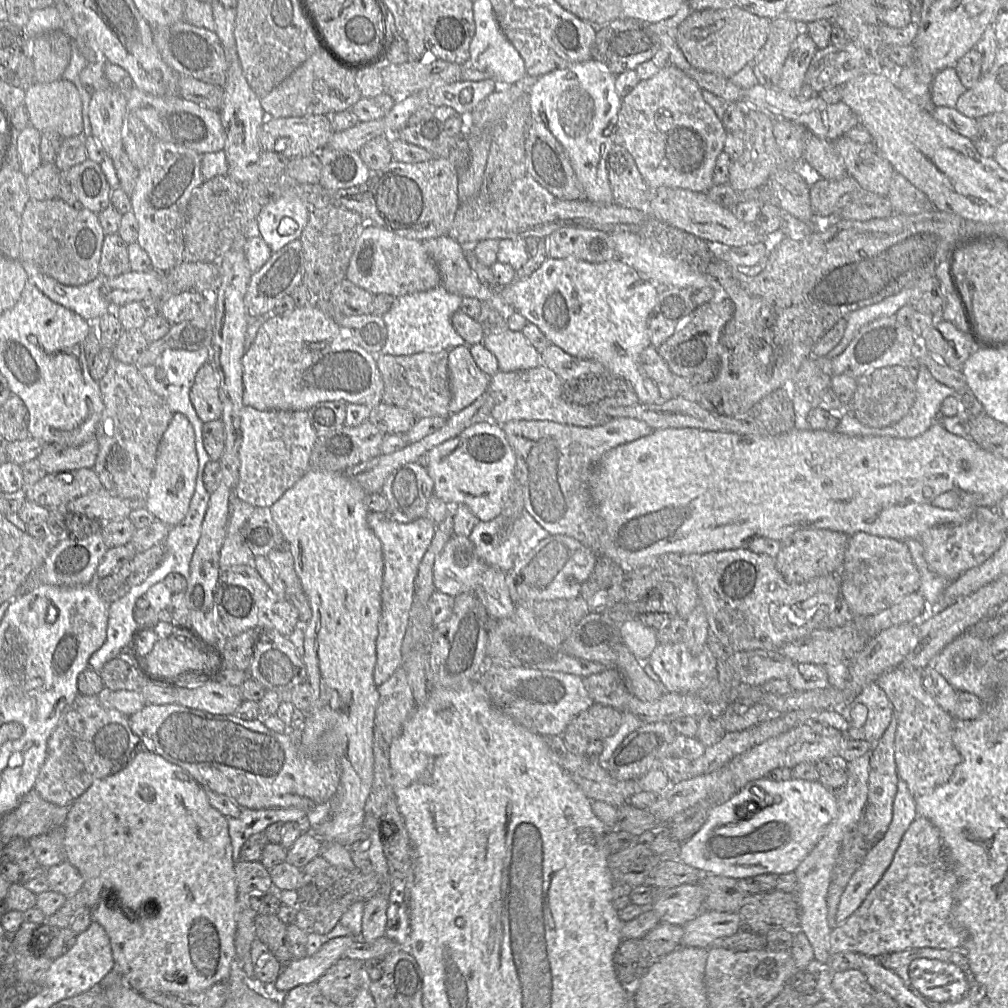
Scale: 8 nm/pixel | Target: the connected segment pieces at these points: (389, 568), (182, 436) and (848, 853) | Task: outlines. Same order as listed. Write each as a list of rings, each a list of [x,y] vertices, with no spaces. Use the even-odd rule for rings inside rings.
[[[372,511],[367,515],[367,523],[381,541],[384,562],[381,615],[378,622],[376,663],[373,672],[374,683],[378,687],[402,666],[401,645],[413,603],[415,578],[419,564],[433,540],[437,525],[426,517],[399,523],[388,519],[383,512]]]
[[[174,413],[159,443],[156,463],[146,495],[145,507],[169,527],[180,523],[187,514],[195,491],[199,461],[195,430],[187,416]]]
[[[893,714],[891,722],[872,748],[868,776],[868,795],[860,819],[845,835],[834,865],[831,883],[827,894],[828,919],[830,928],[837,927],[835,917],[841,895],[853,873],[859,868],[867,853],[885,835],[893,816],[893,801],[897,792],[898,774],[894,760],[894,741],[897,730],[897,718]]]

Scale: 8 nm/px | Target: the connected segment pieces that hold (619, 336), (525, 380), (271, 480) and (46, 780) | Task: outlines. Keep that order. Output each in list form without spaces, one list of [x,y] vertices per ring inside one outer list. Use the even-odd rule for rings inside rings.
[[[448,235],[432,238],[423,242],[441,275],[441,285],[461,297],[473,297],[488,303],[504,313],[518,312],[529,322],[535,324],[551,344],[566,353],[600,362],[611,374],[627,381],[636,393],[641,404],[662,404],[656,383],[643,369],[640,356],[651,345],[648,319],[657,303],[659,291],[657,284],[640,277],[637,270],[618,257],[617,259],[590,263],[573,257],[555,259],[548,257],[541,266],[527,278],[517,278],[509,285],[489,287],[483,284],[469,266],[461,245]]]
[[[541,362],[531,369],[498,371],[491,376],[487,392],[494,400],[490,420],[499,425],[513,420],[549,420],[566,425],[591,427],[603,425],[611,419],[598,405],[579,405],[565,400],[563,381]]]
[[[244,406],[239,480],[235,497],[256,507],[271,507],[310,468],[309,460],[318,434],[306,410],[261,411]]]
[[[78,693],[48,740],[47,758],[34,788],[49,803],[71,805],[96,780],[119,772],[143,750],[140,738],[130,727],[128,716],[106,707],[98,695]]]

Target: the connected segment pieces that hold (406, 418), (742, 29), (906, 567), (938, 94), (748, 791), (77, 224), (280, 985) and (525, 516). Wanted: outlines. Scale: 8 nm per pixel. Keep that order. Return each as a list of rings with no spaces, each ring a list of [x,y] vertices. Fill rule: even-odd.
[[[382,402],[371,407],[368,418],[385,435],[407,433],[418,420],[411,411]]]
[[[735,6],[692,11],[677,28],[676,44],[693,68],[730,79],[751,63],[764,46],[770,21]]]
[[[858,532],[848,536],[840,569],[840,598],[854,617],[877,614],[918,591],[920,575],[904,541]]]
[[[955,67],[946,68],[940,71],[932,82],[931,100],[936,107],[955,108],[958,98],[966,90],[957,75]]]
[[[763,777],[749,782],[727,801],[709,809],[707,820],[702,827],[690,839],[682,843],[679,852],[679,859],[685,864],[700,869],[705,873],[735,879],[741,879],[759,874],[780,875],[790,873],[795,871],[799,864],[813,850],[825,830],[837,816],[837,811],[837,796],[830,793],[820,781],[806,781],[791,778],[786,781],[774,782]]]
[[[58,197],[49,200],[29,199],[22,213],[20,231],[20,259],[30,262],[58,282],[80,286],[100,274],[105,233],[98,214],[84,207],[71,206]]]
[[[346,935],[336,937],[324,942],[312,955],[300,959],[291,959],[274,981],[274,986],[279,991],[287,992],[296,985],[315,983],[327,969],[339,959],[361,937]]]
[[[524,509],[521,515],[510,526],[507,520],[503,519],[502,515],[490,521],[478,521],[468,538],[473,543],[475,552],[482,561],[507,572],[514,567],[515,561],[518,558],[526,556],[541,540],[548,536],[550,536],[549,532],[541,527]],[[483,535],[490,537],[488,543],[483,540]]]

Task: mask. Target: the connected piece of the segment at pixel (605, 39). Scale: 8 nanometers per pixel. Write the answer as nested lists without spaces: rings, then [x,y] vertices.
[[[620,18],[606,24],[596,32],[591,48],[592,60],[612,74],[619,75],[634,70],[639,64],[649,61],[659,50],[659,38],[648,23]]]

